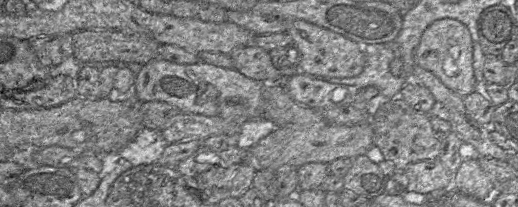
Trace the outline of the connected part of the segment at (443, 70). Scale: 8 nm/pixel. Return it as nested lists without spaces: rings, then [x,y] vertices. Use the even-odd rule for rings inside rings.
[[[456,19],[436,20],[424,30],[415,52],[415,63],[432,72],[446,87],[461,97],[477,90],[471,34],[467,26]]]

